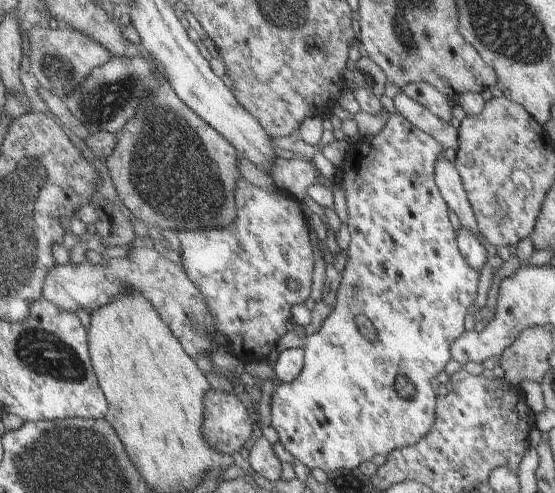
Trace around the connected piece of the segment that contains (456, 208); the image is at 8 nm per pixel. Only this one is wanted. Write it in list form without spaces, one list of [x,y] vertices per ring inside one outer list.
[[[442,152],[439,154],[439,160],[435,164],[434,174],[436,186],[440,189],[440,193],[443,195],[445,202],[448,203],[449,208],[455,212],[461,226],[471,229],[480,238],[487,255],[495,255],[495,247],[483,240],[478,234],[470,204],[468,203],[454,163],[446,160],[442,156]]]

